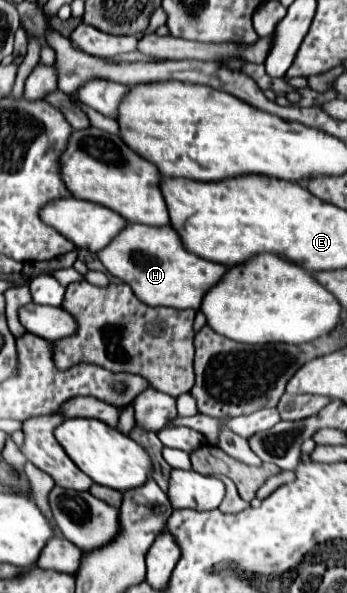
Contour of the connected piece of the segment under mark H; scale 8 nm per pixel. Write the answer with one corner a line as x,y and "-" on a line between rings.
127,225
111,245
101,249
101,263
111,275
125,281
133,293
151,307
173,307
173,309
201,309
201,301
209,287
221,281
227,267
201,259
185,249
181,237
173,227
149,227
149,225

